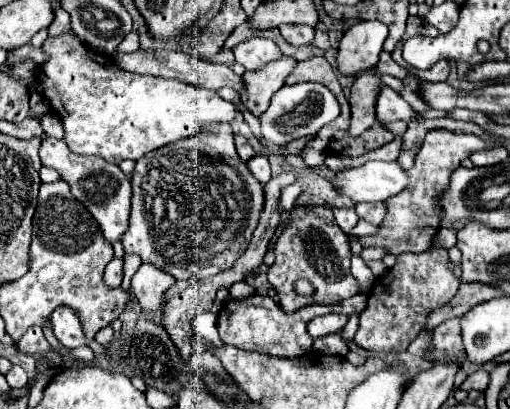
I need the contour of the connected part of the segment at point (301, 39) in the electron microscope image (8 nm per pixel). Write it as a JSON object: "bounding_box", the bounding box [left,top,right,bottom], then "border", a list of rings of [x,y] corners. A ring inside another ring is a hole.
{"bounding_box":[279,25,315,47],"border":[[[287,25],[287,27],[279,27],[279,31],[285,37],[285,41],[293,47],[311,45],[315,39],[315,29],[307,25]]]}

